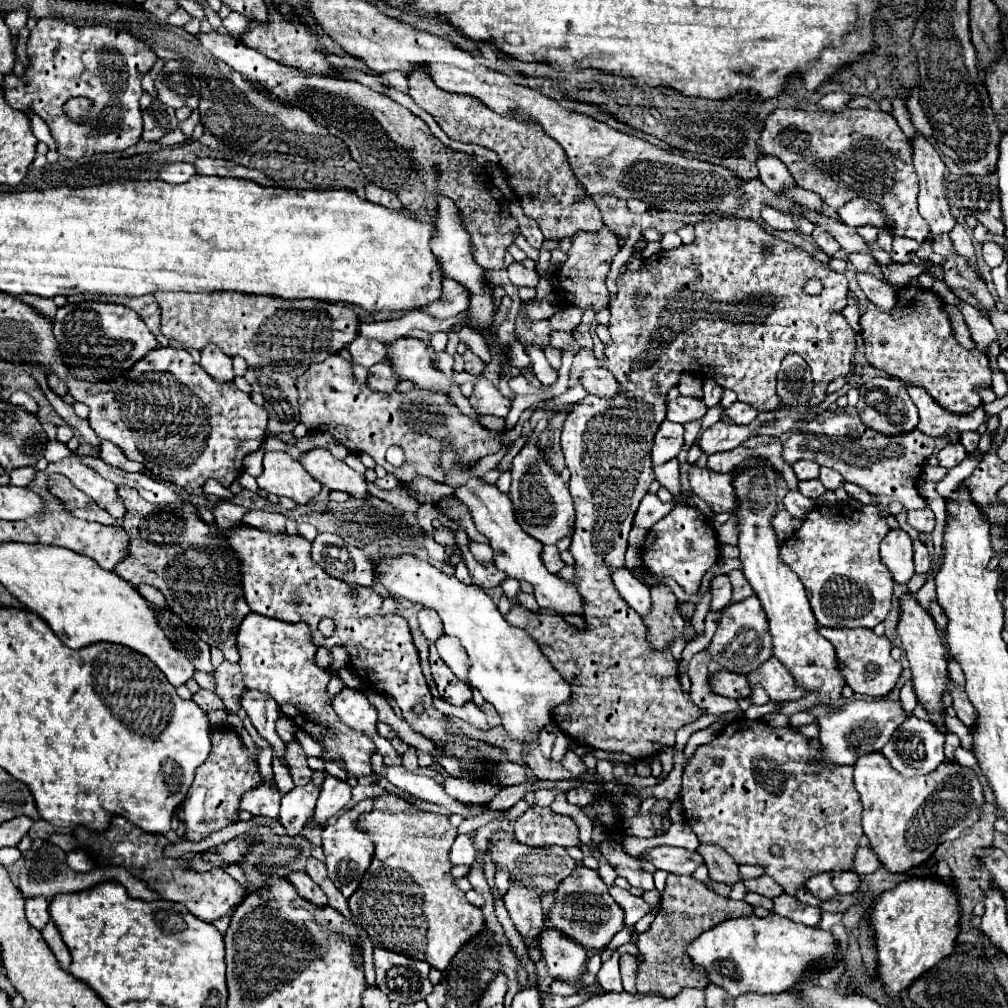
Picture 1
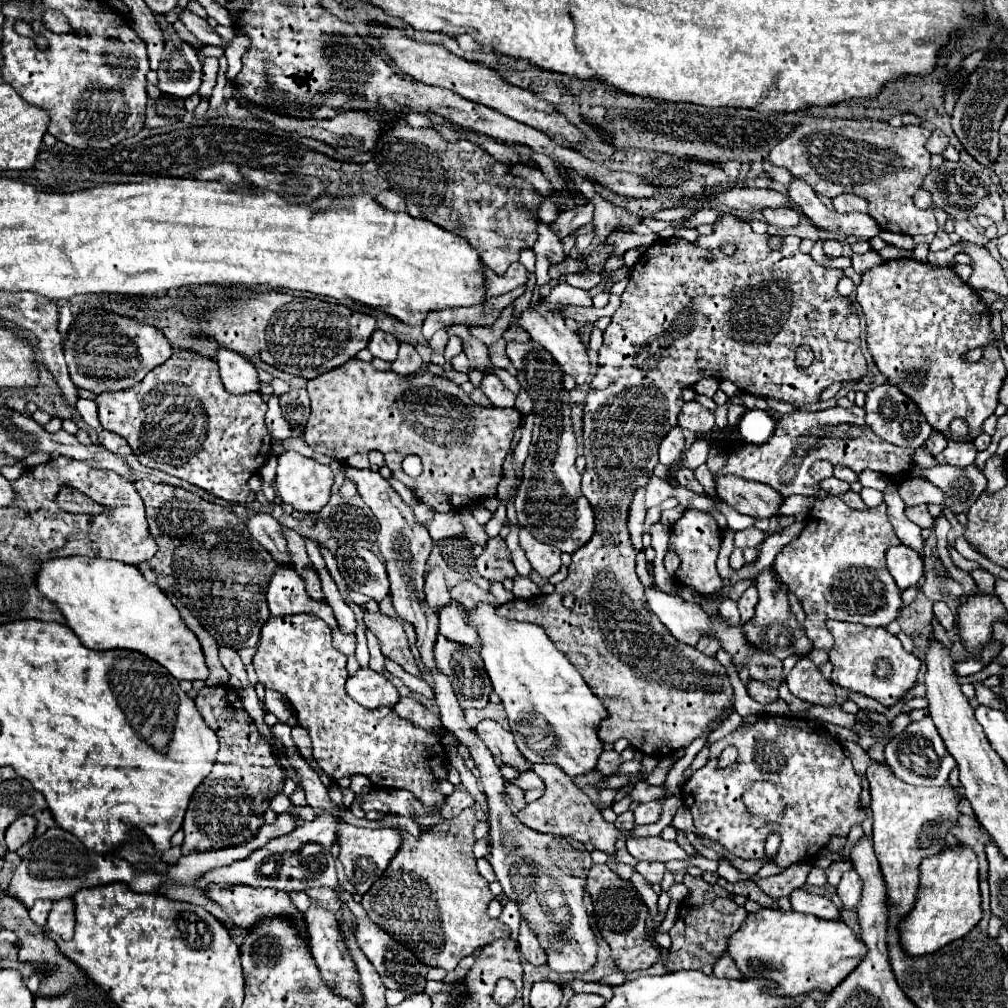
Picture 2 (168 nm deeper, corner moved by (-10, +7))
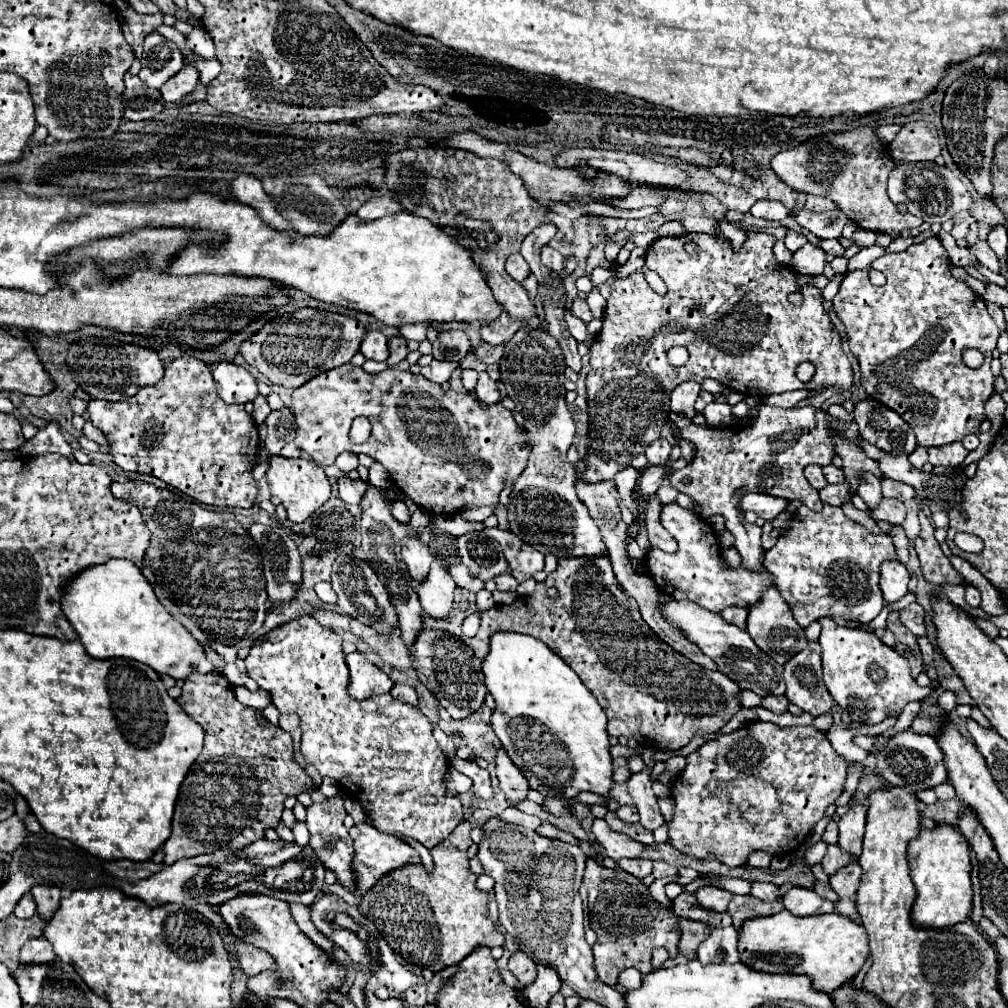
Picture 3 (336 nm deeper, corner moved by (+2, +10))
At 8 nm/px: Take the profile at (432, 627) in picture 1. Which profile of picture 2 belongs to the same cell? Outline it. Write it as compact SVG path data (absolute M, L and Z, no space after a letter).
M433 567L427 577L425 577L425 595L427 595L427 603L439 611L443 605L449 603L451 595L449 595L449 589L445 585L445 579L443 579L443 571L439 567Z

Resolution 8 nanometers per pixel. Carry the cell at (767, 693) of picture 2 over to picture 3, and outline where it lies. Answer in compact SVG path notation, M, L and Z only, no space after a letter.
M769 694L769 696L761 698L761 706L771 710L771 712L787 712L787 704L789 704L789 700L785 696Z

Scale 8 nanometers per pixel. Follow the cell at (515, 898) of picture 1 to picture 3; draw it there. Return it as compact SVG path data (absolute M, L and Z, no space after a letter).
M517 950L511 958L509 958L509 970L517 976L519 984L517 988L523 988L525 984L531 984L537 976L537 964L521 950Z

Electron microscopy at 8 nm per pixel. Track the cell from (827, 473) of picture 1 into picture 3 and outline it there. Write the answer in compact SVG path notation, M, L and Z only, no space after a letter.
M833 464L823 466L823 474L825 474L827 482L831 482L831 484L841 484L841 482L845 482L843 470L841 470L841 468L837 468L837 466L833 466Z

